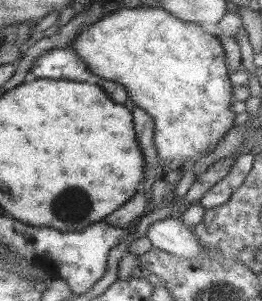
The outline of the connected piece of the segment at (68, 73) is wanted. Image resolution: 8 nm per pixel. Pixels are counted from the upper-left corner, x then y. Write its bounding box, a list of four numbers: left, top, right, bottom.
[24,46,91,81]

